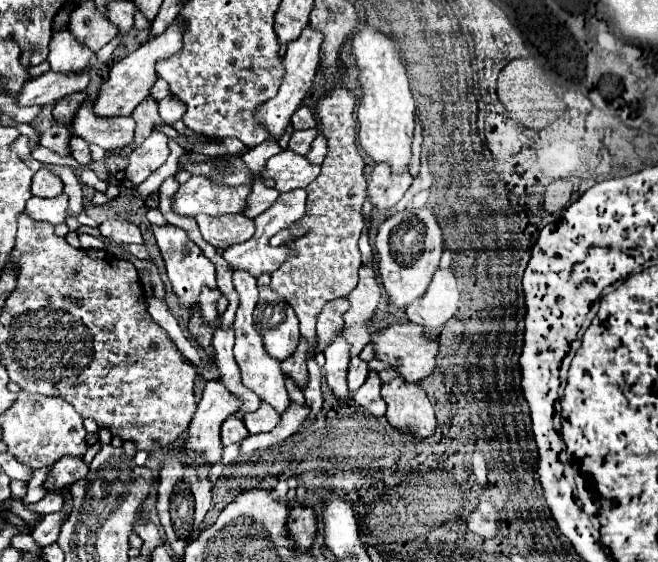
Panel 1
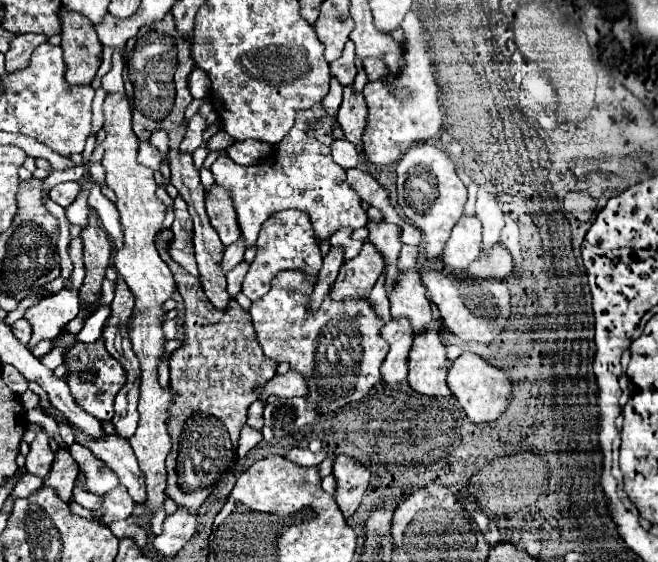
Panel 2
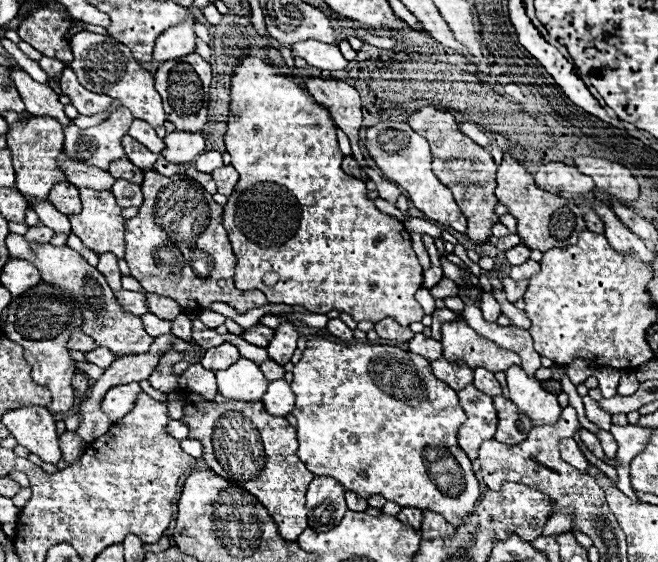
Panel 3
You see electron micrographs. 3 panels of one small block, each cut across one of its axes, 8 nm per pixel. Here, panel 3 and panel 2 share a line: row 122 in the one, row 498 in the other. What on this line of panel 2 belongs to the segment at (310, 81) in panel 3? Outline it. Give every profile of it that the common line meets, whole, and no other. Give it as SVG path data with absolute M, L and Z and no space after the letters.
M336 456L334 462L334 472L338 480L338 490L336 490L336 502L346 518L350 518L356 508L360 506L360 500L368 488L370 482L370 472L366 466L350 456Z

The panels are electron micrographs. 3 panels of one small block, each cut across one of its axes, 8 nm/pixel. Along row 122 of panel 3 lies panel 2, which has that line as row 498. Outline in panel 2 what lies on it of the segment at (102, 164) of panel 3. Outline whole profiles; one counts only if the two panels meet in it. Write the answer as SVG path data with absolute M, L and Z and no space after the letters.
M122 484L116 486L116 490L110 490L108 494L100 496L100 498L102 498L102 506L98 510L94 510L92 516L106 526L110 526L114 520L126 520L134 510L134 502Z

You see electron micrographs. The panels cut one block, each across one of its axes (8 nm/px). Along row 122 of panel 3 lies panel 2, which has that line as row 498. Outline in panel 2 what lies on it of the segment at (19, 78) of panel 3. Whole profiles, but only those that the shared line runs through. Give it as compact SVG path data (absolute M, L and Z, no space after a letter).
M60 448L56 452L56 460L52 464L52 472L44 480L44 486L52 486L60 494L60 498L64 502L68 502L72 498L72 490L74 490L74 482L76 482L78 472L80 470L78 470L74 458L70 456L68 448Z

